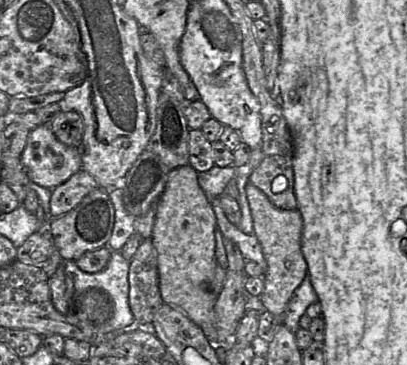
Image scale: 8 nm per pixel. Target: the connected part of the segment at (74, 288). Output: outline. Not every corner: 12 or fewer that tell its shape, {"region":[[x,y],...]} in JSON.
{"region":[[130,262],[63,265],[66,318],[92,347],[137,325]]}

